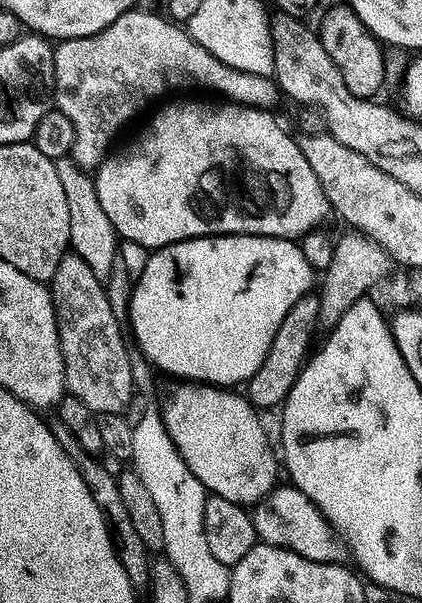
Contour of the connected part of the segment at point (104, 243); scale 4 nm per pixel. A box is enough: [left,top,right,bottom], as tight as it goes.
[54,156,121,280]

